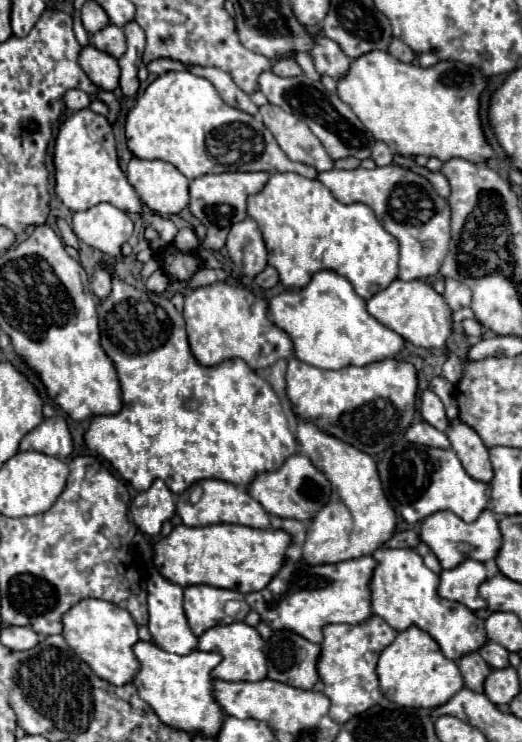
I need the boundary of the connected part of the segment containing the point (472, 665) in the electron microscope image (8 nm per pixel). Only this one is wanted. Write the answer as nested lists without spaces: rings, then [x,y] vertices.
[[[468,652],[458,660],[458,668],[464,676],[464,684],[474,690],[474,692],[482,692],[484,690],[484,680],[490,674],[490,666],[482,660],[482,656],[478,652]]]

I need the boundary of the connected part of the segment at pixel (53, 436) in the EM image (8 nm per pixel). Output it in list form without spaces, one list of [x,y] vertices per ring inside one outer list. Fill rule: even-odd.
[[[62,416],[46,418],[36,430],[26,434],[26,440],[20,442],[20,450],[36,450],[48,456],[68,458],[72,452],[72,438],[66,420]]]

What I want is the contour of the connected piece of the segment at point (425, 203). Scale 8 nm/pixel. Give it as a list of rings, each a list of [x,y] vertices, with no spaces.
[[[390,164],[374,170],[354,168],[354,170],[328,170],[320,172],[318,180],[334,194],[342,204],[362,202],[374,210],[380,224],[386,232],[390,232],[400,244],[400,264],[398,278],[400,280],[416,280],[416,278],[432,278],[438,274],[450,242],[450,206],[448,200],[442,198],[432,184],[402,166]]]

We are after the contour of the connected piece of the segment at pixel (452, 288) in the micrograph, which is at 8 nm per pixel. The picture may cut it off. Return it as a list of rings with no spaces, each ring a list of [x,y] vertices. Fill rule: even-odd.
[[[446,278],[444,284],[446,284],[444,300],[446,300],[446,304],[448,304],[452,310],[458,310],[458,308],[462,308],[462,306],[470,306],[470,302],[472,302],[472,292],[470,292],[470,288],[468,288],[466,284],[462,284],[462,282],[458,282],[458,280],[450,280],[450,278]]]

